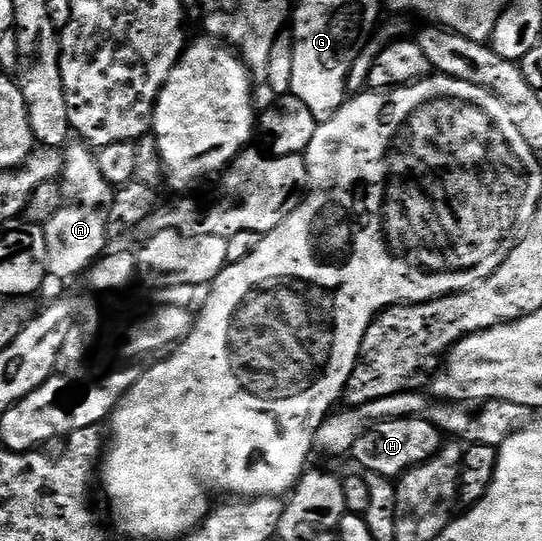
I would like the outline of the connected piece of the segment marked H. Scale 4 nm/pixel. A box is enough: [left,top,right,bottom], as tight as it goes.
[350,417,440,479]

